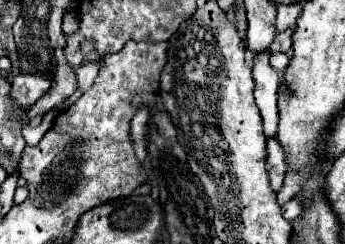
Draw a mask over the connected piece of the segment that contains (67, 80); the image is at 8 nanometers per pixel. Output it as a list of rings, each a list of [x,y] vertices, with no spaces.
[[[58,50],[54,56],[56,56],[56,60],[58,60],[58,66],[56,66],[56,84],[58,84],[58,86],[52,86],[52,90],[48,90],[48,94],[44,94],[44,96],[28,110],[28,118],[50,112],[50,110],[56,108],[62,100],[66,100],[66,98],[74,92],[74,88],[76,88],[76,74],[74,74],[74,70],[70,70],[70,66],[68,66],[68,62],[66,62],[66,58],[64,58],[64,52]]]

